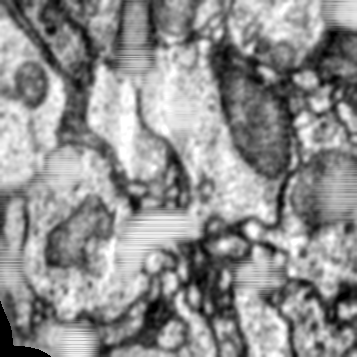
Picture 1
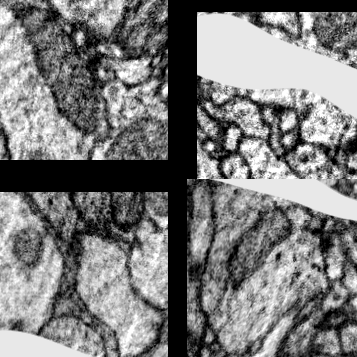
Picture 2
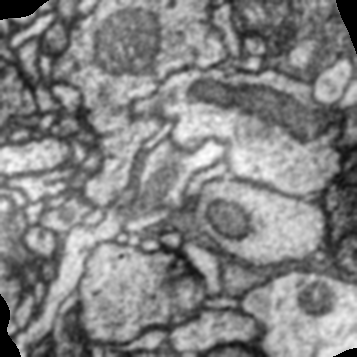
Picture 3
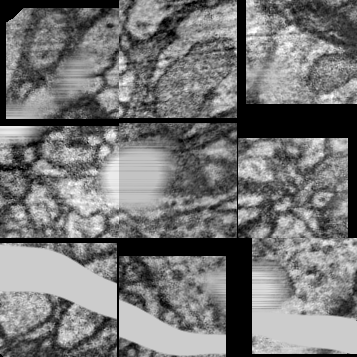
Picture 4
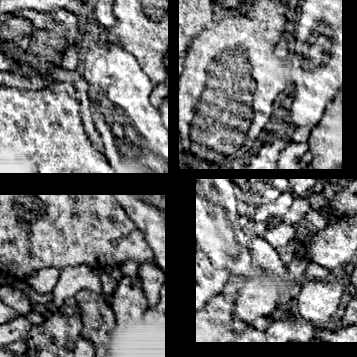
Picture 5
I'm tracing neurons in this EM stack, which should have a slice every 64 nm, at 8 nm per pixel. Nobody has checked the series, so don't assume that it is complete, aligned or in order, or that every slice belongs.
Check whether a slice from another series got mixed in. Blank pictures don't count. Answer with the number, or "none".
none

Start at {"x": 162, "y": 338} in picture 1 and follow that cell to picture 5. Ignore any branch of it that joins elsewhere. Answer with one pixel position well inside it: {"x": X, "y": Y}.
{"x": 257, "y": 298}

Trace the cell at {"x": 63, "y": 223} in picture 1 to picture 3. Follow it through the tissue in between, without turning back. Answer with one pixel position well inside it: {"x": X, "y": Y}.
{"x": 126, "y": 291}

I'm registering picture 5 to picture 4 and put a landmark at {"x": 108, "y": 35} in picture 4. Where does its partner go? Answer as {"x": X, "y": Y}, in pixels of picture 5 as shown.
{"x": 325, "y": 147}

